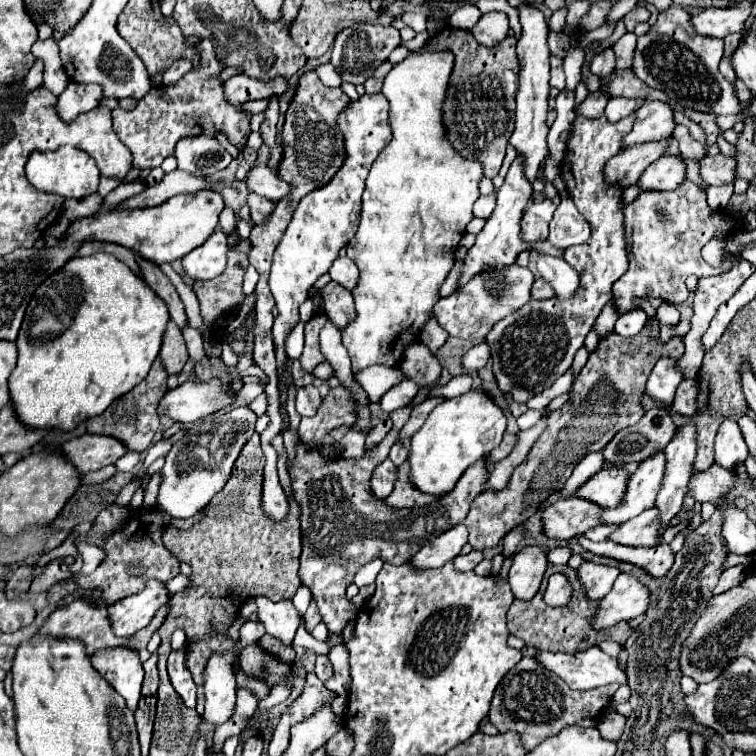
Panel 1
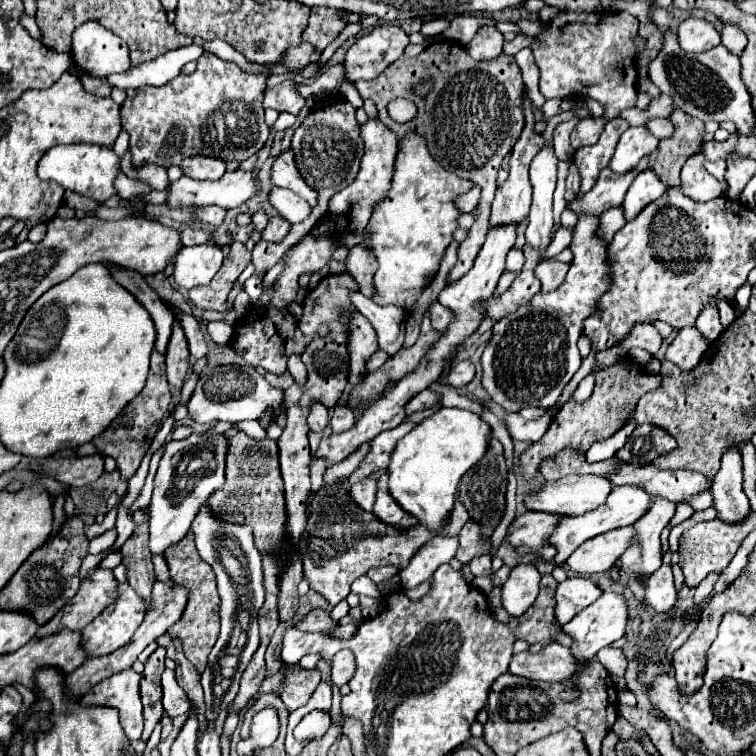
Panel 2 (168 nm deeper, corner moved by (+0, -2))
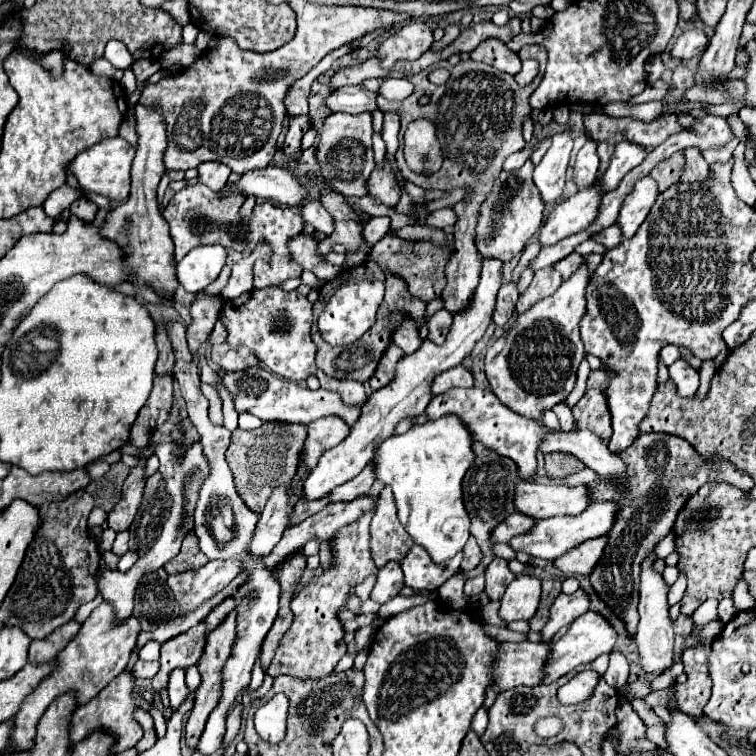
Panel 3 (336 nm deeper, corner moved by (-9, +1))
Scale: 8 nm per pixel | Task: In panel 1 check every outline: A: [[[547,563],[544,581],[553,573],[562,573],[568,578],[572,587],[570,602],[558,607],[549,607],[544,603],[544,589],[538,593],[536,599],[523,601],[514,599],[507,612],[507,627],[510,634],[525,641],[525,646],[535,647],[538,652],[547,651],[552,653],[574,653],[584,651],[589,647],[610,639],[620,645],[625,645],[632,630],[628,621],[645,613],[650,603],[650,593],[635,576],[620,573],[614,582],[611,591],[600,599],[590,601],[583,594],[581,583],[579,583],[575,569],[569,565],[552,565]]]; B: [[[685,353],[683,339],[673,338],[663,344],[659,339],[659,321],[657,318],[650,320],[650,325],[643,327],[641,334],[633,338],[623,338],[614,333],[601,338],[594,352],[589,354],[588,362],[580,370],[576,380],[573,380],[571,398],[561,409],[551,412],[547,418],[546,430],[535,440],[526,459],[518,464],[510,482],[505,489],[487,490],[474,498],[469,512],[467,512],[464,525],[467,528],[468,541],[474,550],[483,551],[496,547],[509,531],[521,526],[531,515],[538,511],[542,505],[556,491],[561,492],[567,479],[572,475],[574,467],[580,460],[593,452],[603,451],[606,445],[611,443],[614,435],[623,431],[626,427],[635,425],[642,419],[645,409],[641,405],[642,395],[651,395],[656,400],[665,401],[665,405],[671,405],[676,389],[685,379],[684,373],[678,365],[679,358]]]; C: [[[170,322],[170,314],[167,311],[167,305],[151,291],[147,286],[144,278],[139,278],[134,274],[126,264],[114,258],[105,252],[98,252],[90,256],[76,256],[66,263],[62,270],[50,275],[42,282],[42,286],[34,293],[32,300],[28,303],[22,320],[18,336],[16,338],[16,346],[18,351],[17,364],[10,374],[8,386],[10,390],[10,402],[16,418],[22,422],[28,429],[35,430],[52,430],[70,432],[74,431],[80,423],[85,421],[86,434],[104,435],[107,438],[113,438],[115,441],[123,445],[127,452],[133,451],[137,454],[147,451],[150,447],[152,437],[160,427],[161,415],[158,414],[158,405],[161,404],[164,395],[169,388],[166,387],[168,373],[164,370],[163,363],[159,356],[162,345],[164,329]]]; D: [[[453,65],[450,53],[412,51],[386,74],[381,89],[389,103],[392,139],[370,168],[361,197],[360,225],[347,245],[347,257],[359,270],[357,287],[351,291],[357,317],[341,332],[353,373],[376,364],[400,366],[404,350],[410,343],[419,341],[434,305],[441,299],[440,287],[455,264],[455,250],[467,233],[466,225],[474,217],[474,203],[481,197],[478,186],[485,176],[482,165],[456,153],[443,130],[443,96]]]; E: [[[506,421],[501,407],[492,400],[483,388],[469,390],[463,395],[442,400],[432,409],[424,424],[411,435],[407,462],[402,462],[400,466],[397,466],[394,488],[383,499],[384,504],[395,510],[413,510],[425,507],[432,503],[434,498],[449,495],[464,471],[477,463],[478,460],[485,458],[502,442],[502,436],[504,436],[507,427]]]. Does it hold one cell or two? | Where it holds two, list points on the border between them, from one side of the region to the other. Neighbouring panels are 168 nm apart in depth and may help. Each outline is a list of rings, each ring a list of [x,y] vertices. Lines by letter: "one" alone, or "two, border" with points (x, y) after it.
A: two, border (598, 602), (590, 617), (590, 625), (595, 630), (609, 629), (620, 621), (627, 622)
B: two, border (678, 358), (663, 355), (655, 363), (645, 382), (645, 393)
C: two, border (157, 356), (142, 380), (118, 396), (101, 414), (90, 417), (85, 422)
D: one
E: two, border (407, 462), (406, 477), (409, 482), (416, 489), (435, 497)

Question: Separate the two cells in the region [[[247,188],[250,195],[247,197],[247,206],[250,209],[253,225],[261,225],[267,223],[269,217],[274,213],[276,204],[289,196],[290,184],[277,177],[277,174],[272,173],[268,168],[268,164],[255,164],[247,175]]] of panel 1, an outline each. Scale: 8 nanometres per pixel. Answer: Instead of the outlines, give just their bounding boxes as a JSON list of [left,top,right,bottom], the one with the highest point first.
[[247,164,290,204],[247,192,276,225]]

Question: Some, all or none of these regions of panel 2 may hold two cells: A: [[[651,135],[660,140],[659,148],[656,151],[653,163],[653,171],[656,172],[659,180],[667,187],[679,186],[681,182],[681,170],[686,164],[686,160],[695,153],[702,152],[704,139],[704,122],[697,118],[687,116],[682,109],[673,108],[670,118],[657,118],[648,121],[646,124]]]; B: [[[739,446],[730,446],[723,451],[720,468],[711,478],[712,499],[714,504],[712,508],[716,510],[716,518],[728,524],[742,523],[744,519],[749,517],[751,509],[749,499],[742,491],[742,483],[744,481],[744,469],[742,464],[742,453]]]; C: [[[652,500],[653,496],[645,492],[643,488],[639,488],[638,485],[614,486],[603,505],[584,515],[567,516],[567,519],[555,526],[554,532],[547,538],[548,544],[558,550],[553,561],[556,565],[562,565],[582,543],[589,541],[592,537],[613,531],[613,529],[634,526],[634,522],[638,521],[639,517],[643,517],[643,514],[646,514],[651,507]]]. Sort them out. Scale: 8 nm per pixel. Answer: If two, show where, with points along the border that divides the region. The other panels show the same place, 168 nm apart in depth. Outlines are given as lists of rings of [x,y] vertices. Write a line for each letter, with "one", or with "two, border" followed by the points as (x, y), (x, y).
A: two, border (670, 118), (669, 120), (674, 128), (673, 133), (667, 138), (660, 140)
B: one
C: one

